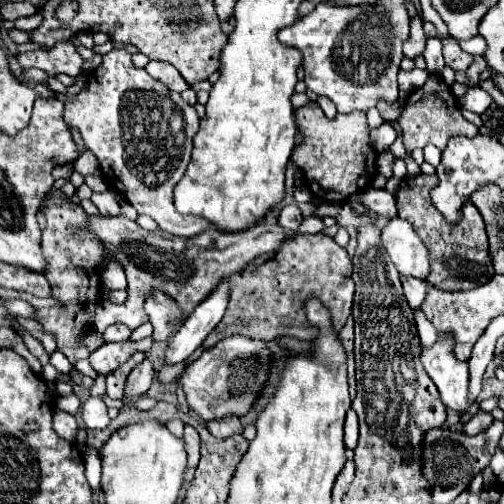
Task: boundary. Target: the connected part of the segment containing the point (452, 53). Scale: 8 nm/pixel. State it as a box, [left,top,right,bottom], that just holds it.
[442,38,472,72]

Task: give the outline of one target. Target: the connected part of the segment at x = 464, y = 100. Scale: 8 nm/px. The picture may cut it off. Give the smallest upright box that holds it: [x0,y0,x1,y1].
[458,86,492,116]

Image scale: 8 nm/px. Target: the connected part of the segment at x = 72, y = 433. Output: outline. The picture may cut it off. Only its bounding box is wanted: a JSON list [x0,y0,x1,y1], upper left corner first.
[52,410,78,442]

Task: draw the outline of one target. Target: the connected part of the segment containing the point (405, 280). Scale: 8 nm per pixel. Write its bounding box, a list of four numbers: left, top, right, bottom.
[400,276,426,308]

